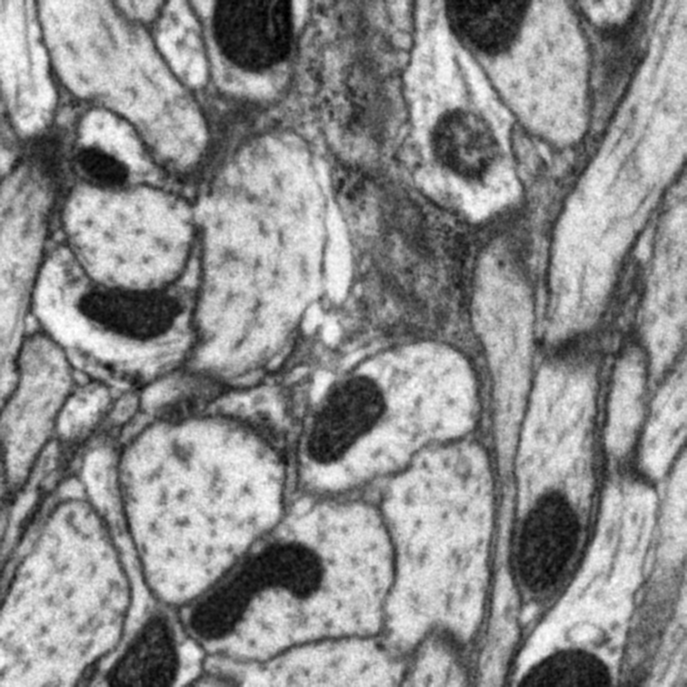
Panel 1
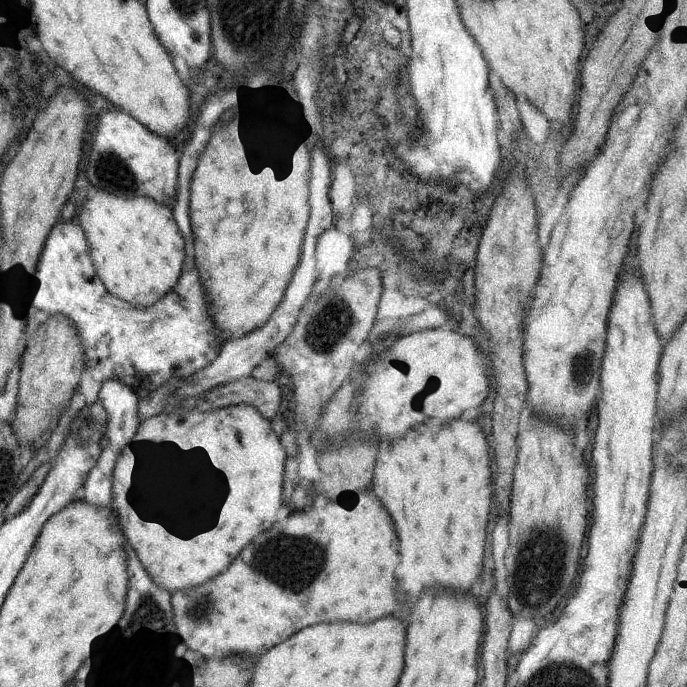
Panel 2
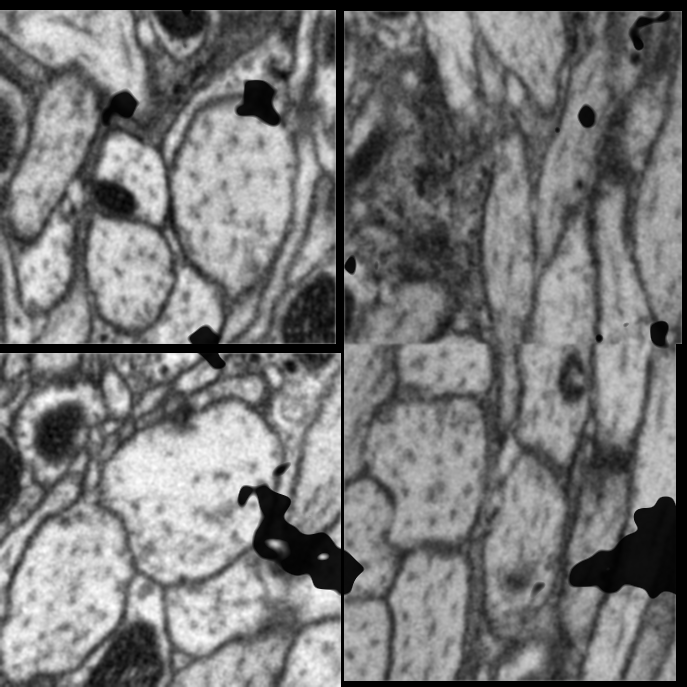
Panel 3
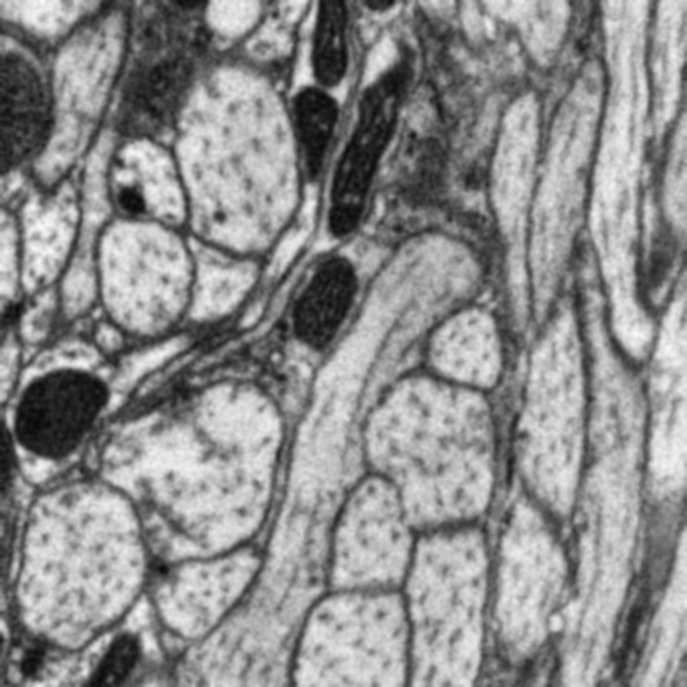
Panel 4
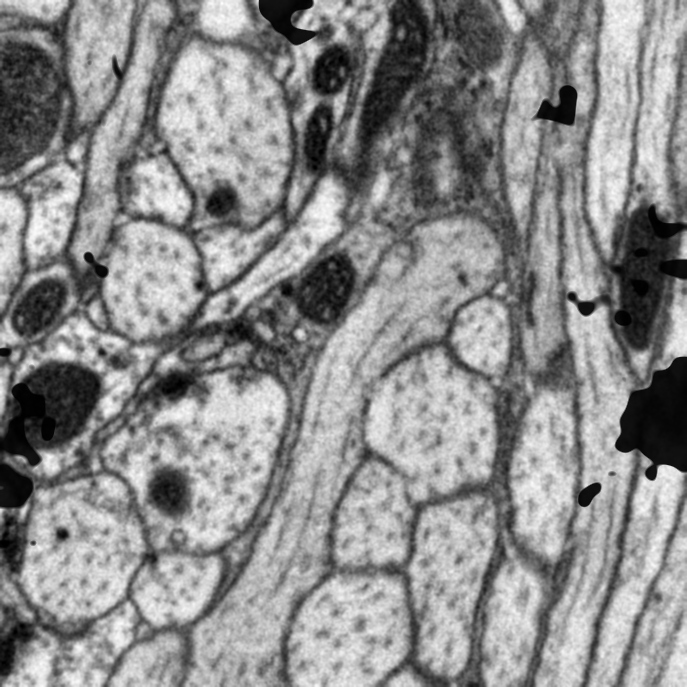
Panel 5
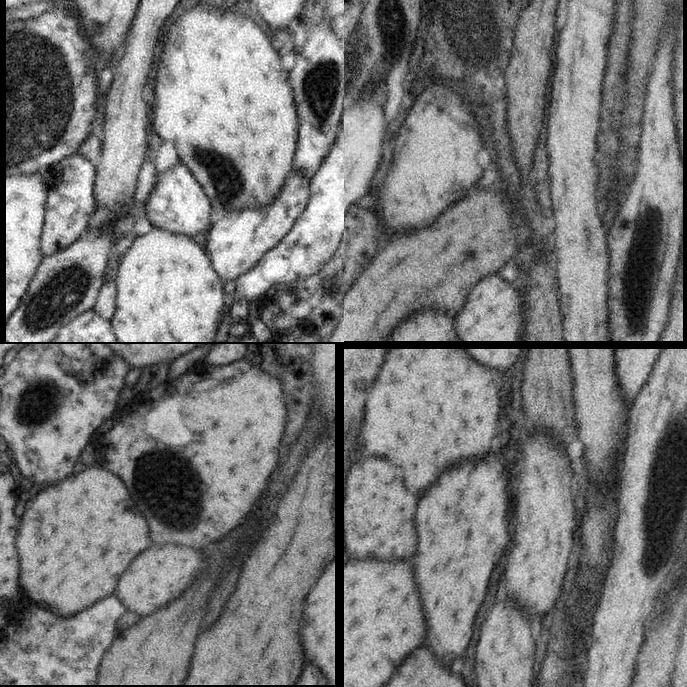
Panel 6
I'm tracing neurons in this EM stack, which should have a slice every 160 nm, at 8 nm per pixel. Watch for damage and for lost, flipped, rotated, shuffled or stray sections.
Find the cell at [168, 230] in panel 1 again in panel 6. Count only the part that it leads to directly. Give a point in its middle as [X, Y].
[169, 301]

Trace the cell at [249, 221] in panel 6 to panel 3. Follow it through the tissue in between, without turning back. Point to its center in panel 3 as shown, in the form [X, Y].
[194, 311]

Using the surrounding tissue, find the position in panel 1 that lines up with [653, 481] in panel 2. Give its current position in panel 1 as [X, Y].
[654, 482]

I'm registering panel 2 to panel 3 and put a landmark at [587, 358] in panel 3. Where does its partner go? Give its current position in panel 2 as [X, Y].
[594, 361]

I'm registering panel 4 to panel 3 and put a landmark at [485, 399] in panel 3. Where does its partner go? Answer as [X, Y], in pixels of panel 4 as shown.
[486, 405]

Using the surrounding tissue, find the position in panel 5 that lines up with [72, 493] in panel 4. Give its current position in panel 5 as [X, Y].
[70, 490]

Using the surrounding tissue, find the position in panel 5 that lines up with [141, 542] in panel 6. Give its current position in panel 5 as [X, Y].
[143, 544]

